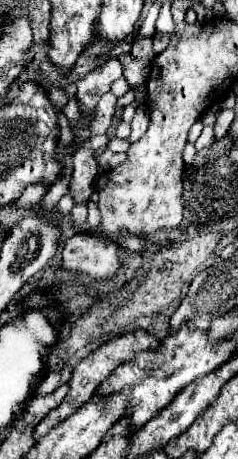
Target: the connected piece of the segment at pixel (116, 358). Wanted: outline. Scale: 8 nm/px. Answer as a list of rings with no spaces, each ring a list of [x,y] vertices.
[[[134,331],[134,333],[120,335],[118,339],[110,339],[108,343],[104,343],[102,347],[98,347],[96,351],[92,351],[92,353],[90,353],[86,359],[82,359],[82,361],[78,363],[78,367],[72,371],[72,377],[70,377],[70,381],[68,381],[70,391],[68,391],[68,395],[64,397],[62,405],[56,407],[54,411],[50,411],[50,413],[36,425],[36,429],[34,429],[34,433],[32,433],[34,441],[38,441],[38,439],[40,439],[42,435],[46,435],[52,427],[56,427],[56,425],[62,423],[66,417],[70,417],[78,407],[82,407],[82,405],[90,399],[90,393],[94,393],[94,389],[100,385],[100,381],[104,381],[106,375],[112,373],[118,365],[122,365],[122,363],[134,359],[134,355],[140,353],[140,351],[144,351],[144,349],[158,349],[158,347],[160,347],[158,337],[154,337],[154,335],[146,333],[146,331]]]

